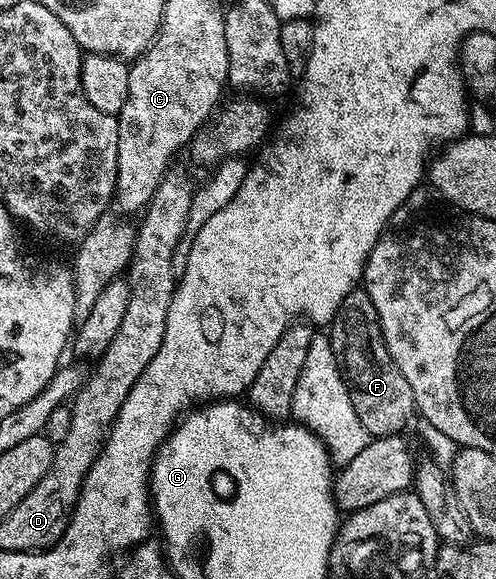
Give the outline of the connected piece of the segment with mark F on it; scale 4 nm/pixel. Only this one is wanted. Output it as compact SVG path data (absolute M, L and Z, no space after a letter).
M357 288L342 300L335 318L330 323L330 337L334 356L340 365L340 375L350 392L350 400L358 412L358 420L366 424L369 435L385 438L400 434L403 426L417 413L416 397L410 392L406 376L398 372L384 343L384 333L374 308L374 300L362 288Z

